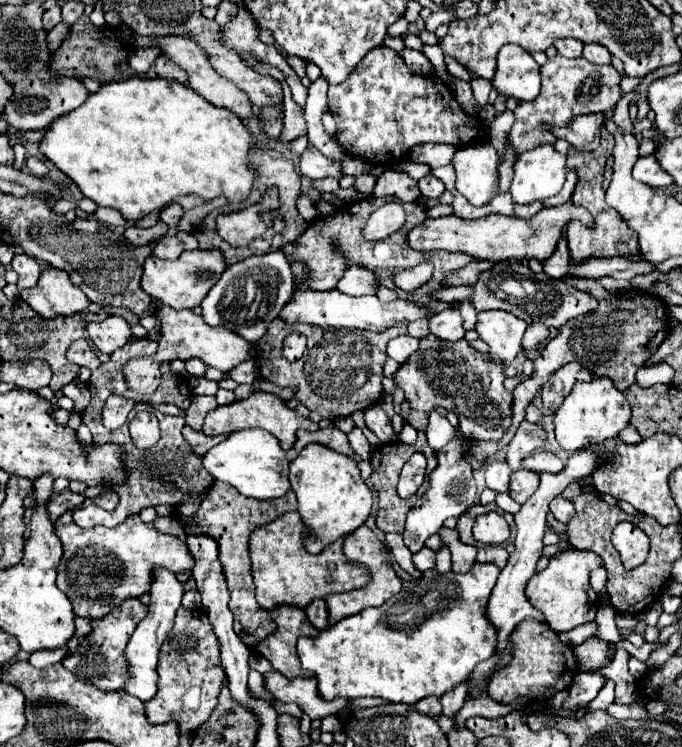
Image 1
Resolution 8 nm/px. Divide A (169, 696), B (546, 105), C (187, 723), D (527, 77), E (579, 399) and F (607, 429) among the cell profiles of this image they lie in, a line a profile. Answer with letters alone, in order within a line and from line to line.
A C
B
D
E F

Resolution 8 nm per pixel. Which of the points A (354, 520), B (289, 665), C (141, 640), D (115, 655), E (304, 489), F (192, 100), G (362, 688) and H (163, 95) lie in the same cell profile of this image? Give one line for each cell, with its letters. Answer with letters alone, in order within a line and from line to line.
A E
B
C
D
F H
G

